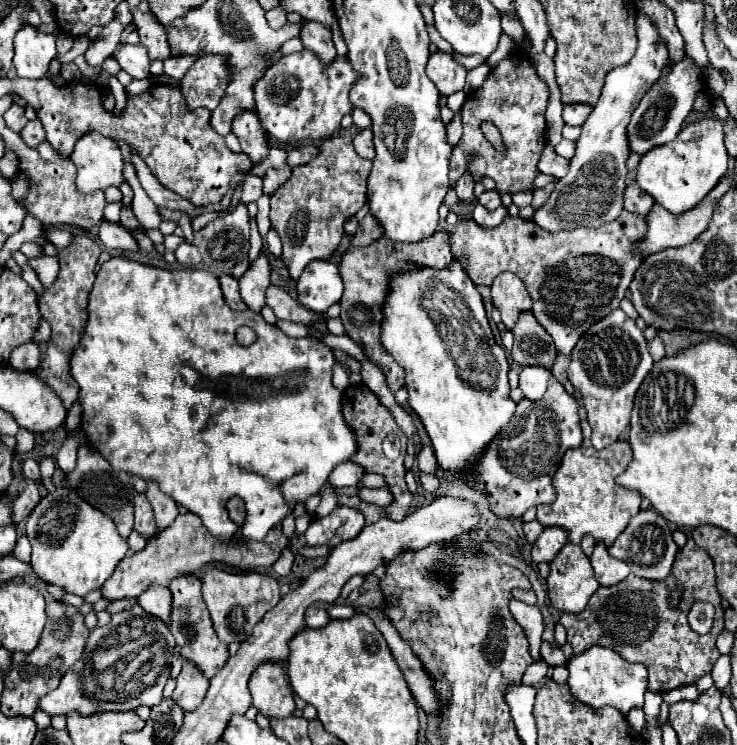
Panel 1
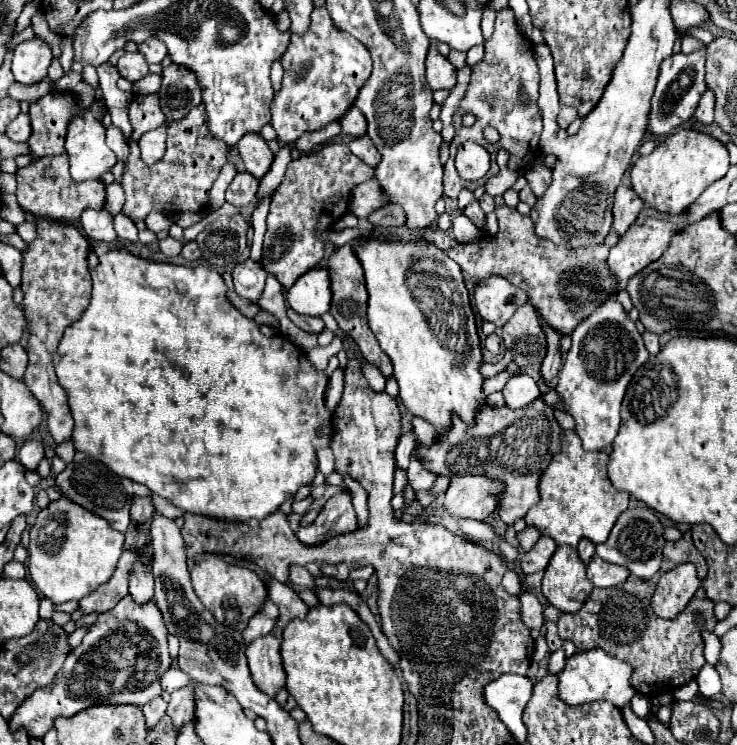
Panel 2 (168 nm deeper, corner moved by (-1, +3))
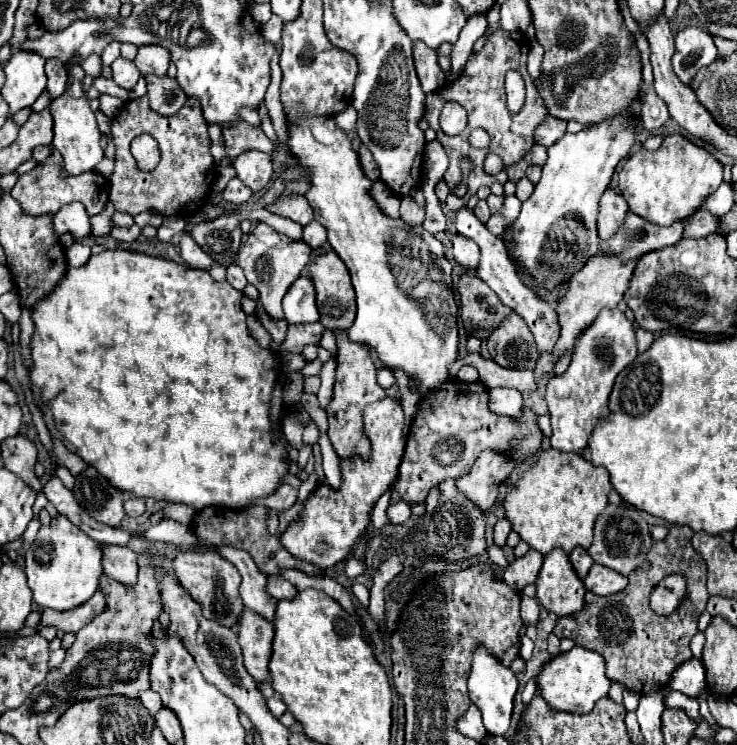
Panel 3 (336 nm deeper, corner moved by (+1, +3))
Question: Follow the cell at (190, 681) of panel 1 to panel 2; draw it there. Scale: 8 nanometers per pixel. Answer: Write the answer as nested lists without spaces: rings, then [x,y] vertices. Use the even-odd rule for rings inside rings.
[[[190,684],[188,688],[180,688],[180,690],[172,692],[172,700],[168,702],[166,712],[170,714],[170,718],[174,720],[174,724],[178,728],[194,718],[196,704],[192,704],[192,688],[194,688],[194,684]]]

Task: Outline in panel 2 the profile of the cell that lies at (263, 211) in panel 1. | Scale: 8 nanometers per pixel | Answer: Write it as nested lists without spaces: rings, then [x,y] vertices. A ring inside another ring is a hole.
[[[244,260],[236,264],[232,270],[234,276],[234,286],[240,298],[246,298],[250,302],[258,302],[262,292],[264,292],[264,282],[266,282],[266,270],[260,262],[254,260]]]

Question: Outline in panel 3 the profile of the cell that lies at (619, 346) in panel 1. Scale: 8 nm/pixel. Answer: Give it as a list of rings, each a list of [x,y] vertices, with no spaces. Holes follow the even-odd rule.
[[[618,308],[602,310],[598,320],[578,338],[574,356],[562,376],[552,376],[546,386],[546,402],[552,416],[552,448],[578,452],[588,446],[588,436],[600,418],[608,412],[608,394],[614,378],[636,358],[636,340],[632,322]]]

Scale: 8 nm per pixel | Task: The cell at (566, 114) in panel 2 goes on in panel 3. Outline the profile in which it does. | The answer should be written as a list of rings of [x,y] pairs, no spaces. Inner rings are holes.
[[[546,116],[546,120],[534,130],[534,142],[548,148],[550,144],[556,144],[564,134],[566,134],[566,122]]]

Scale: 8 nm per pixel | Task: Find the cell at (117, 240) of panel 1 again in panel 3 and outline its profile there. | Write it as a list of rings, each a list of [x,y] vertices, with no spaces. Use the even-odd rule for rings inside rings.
[[[78,202],[66,204],[56,214],[52,214],[52,228],[58,236],[70,234],[74,240],[90,236],[90,216]]]

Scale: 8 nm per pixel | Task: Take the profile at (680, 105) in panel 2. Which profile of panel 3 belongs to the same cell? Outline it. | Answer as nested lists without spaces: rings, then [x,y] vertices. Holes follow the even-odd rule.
[[[688,26],[676,34],[676,50],[672,56],[672,66],[676,76],[688,84],[690,78],[704,66],[712,64],[718,56],[712,36],[698,28]]]

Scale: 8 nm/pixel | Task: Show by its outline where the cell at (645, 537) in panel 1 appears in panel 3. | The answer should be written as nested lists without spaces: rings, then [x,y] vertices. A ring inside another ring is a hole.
[[[608,504],[600,512],[600,516],[598,516],[596,524],[594,524],[594,540],[592,540],[590,548],[588,548],[588,552],[598,564],[628,576],[632,570],[642,566],[650,546],[652,546],[652,536],[648,532],[646,520],[642,518],[642,512],[636,510],[636,508],[630,508],[630,506]]]

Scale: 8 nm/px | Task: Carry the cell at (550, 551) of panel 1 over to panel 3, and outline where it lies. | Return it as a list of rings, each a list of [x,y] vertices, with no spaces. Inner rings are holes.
[[[530,550],[526,556],[516,558],[512,564],[508,564],[502,578],[510,588],[516,588],[518,592],[522,592],[524,586],[536,582],[540,568],[542,568],[542,554],[538,554],[536,550]]]

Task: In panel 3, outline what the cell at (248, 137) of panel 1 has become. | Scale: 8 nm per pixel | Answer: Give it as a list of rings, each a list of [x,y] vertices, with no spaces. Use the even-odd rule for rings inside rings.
[[[244,152],[242,156],[236,158],[234,162],[236,176],[252,190],[252,192],[262,192],[268,188],[268,184],[274,178],[274,166],[272,158],[264,152]]]

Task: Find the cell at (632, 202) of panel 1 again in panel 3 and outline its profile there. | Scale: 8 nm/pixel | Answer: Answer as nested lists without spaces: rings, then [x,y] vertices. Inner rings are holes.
[[[608,188],[602,194],[598,208],[598,238],[602,242],[608,240],[624,224],[626,212],[628,212],[626,200],[620,194],[616,194],[612,188]]]

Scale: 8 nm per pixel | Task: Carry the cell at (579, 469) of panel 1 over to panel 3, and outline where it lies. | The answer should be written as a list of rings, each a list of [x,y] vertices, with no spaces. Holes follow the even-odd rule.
[[[544,450],[538,454],[536,464],[526,470],[504,496],[504,516],[532,550],[548,554],[552,548],[562,548],[570,554],[576,546],[586,548],[592,544],[592,528],[596,516],[608,504],[610,488],[612,484],[606,468],[594,466],[574,452]]]

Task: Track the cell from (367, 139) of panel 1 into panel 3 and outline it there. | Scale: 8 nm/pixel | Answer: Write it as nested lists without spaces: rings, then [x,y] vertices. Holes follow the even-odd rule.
[[[360,146],[358,156],[360,156],[360,164],[362,164],[362,168],[364,168],[364,174],[366,174],[370,180],[378,180],[378,178],[380,178],[380,172],[378,172],[378,164],[376,164],[372,152],[370,152],[366,146]]]

